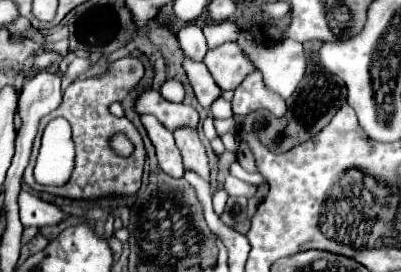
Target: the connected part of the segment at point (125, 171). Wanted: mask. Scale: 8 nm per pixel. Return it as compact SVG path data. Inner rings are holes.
M125 57L125 59L113 61L103 75L71 83L63 91L61 107L51 111L49 115L45 115L39 122L37 135L33 141L33 153L31 153L29 165L23 173L23 181L35 191L53 191L53 193L57 191L59 197L67 197L67 199L99 201L105 197L131 197L131 195L135 195L141 187L141 175L143 175L143 163L145 163L143 141L141 141L139 131L133 127L133 123L129 119L125 119L125 117L117 119L109 113L109 105L115 101L123 101L139 85L141 77L143 77L143 63L135 57ZM57 117L65 117L71 123L77 155L75 155L75 171L73 171L69 183L65 187L59 187L59 189L49 189L49 187L41 187L35 183L33 167L35 167L35 159L39 153L43 131L47 124ZM117 131L123 131L131 139L131 143L135 145L135 151L129 157L115 155L107 145L109 135L113 135Z

